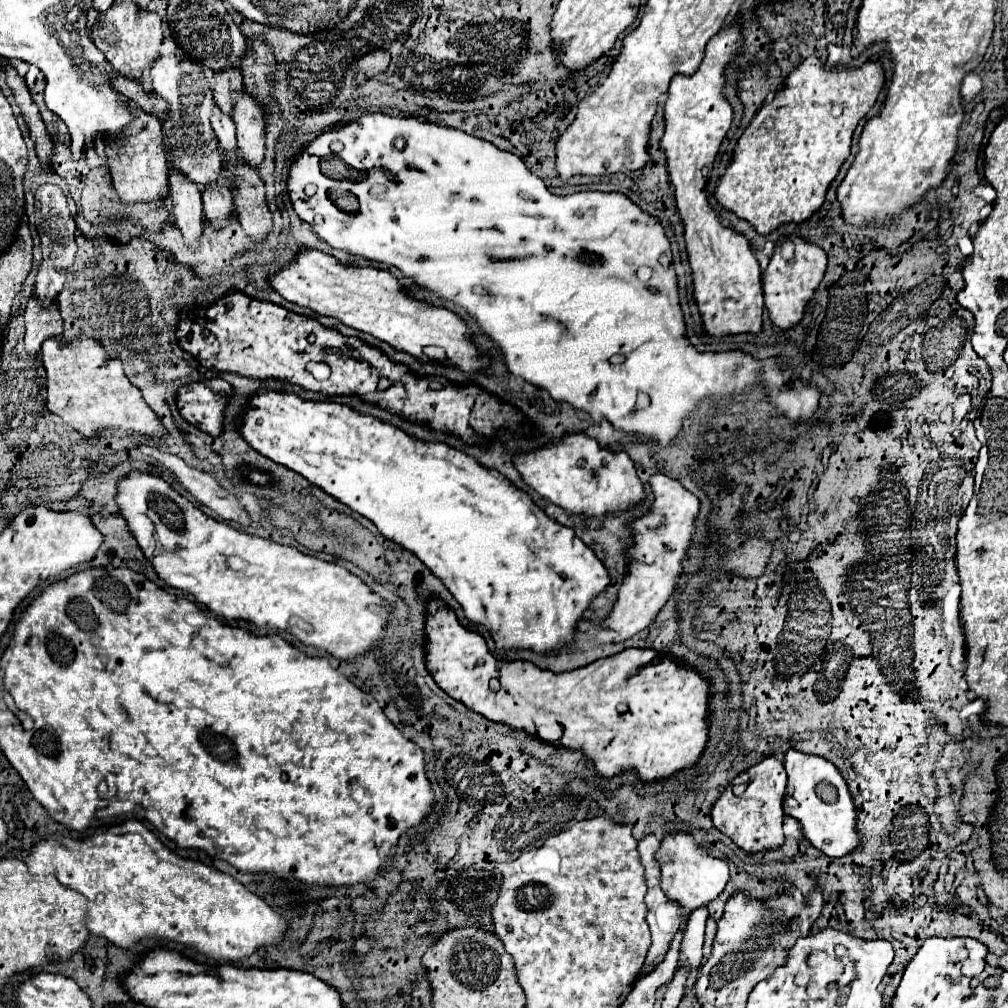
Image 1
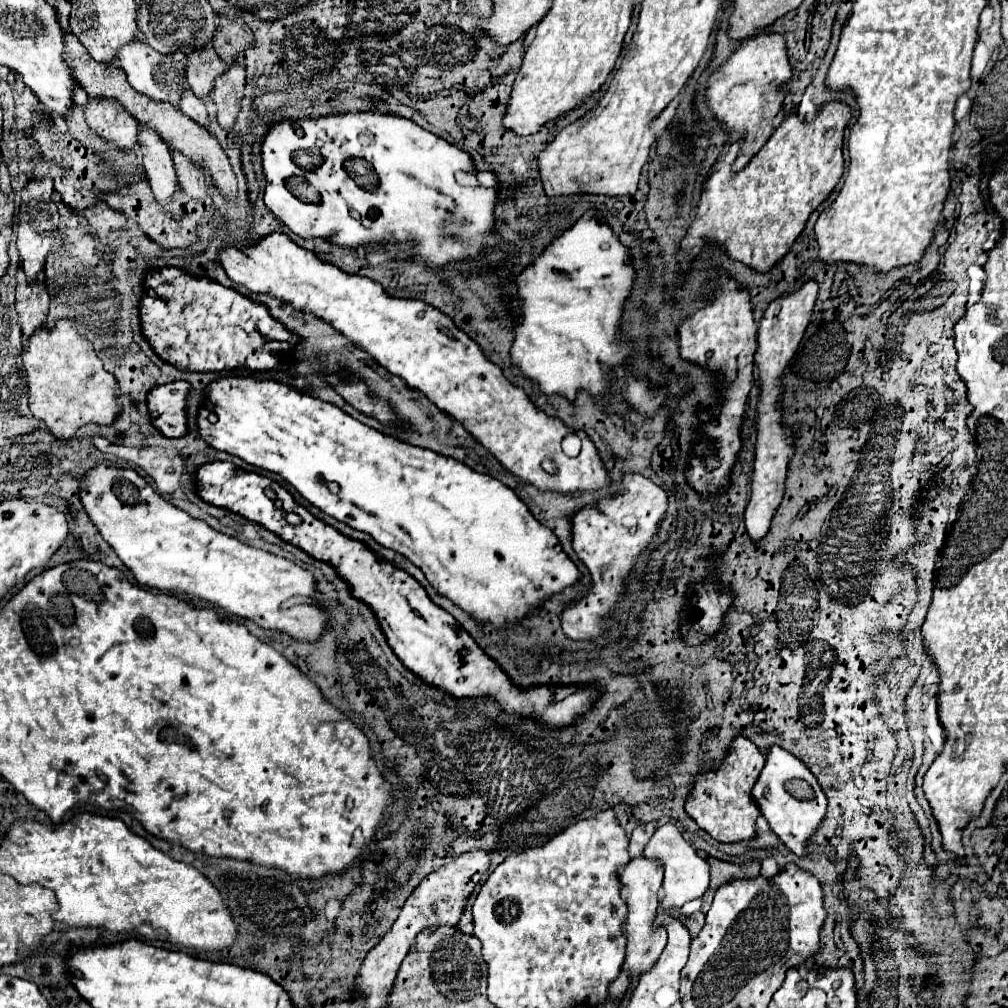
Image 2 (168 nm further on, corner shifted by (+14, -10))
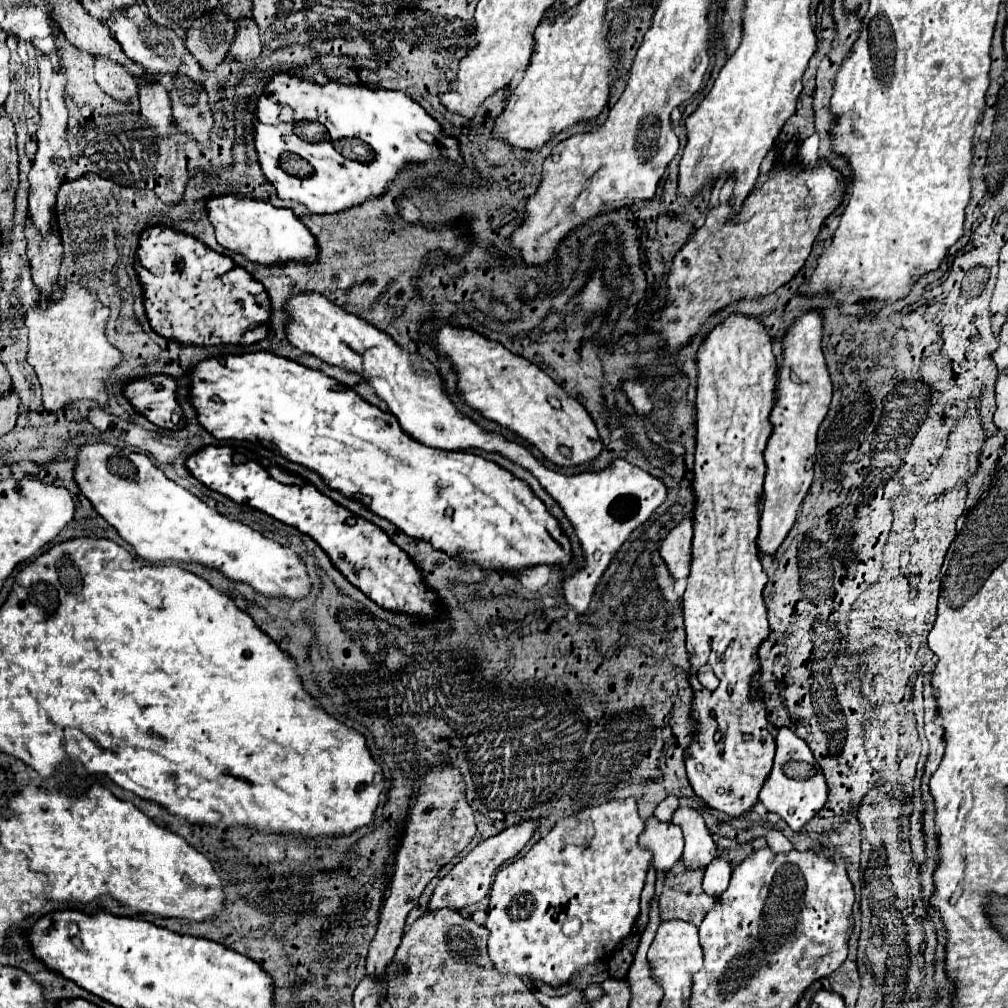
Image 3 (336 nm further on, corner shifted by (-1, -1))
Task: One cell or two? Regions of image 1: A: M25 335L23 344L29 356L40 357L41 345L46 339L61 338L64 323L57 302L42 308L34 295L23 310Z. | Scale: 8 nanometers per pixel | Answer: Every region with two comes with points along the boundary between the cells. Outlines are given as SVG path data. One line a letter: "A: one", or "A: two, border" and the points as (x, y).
A: one

